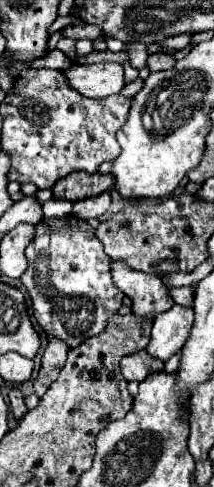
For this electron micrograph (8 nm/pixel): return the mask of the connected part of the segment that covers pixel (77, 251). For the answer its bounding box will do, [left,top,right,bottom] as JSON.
[21,215,125,349]

